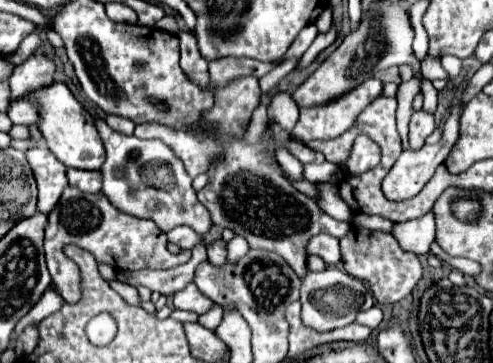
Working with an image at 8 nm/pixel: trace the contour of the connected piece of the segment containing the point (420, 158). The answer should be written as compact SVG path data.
M455 106L455 108L451 110L451 116L447 118L447 122L445 122L445 126L443 126L443 136L441 136L441 140L439 140L437 144L433 144L433 146L425 144L421 150L405 150L405 152L397 158L395 166L389 170L389 174L385 176L381 184L381 188L387 199L407 200L407 198L413 198L415 194L419 194L419 192L423 190L423 186L425 186L425 184L431 180L431 176L435 174L435 168L437 168L439 164L443 164L443 160L449 156L451 148L455 146L455 142L457 142L457 138L459 138L459 116L461 116L461 110L459 110L459 106Z

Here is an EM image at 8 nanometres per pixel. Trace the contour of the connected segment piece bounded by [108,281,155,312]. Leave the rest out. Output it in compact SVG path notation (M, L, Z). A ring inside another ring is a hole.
M109 281L108 284L123 298L123 300L127 304L133 306L140 306L143 309L147 310L147 312L155 312L155 306L153 306L153 302L141 301L136 288L118 281Z

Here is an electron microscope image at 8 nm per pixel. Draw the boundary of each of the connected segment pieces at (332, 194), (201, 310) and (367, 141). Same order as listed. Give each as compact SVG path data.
M317 184L317 188L319 188L319 194L321 194L319 208L323 212L333 216L335 220L349 222L353 218L353 210L349 210L349 206L341 198L341 194L337 194L337 184Z
M193 284L185 286L183 290L177 290L173 304L175 304L175 308L191 310L197 314L205 314L213 306L213 302L209 298L205 298L205 294L201 294L201 290L197 290L197 286L193 286Z
M359 134L355 138L355 144L353 144L353 150L351 150L351 156L349 156L349 162L345 162L343 170L349 172L349 174L363 174L371 168L375 168L381 160L381 148L365 134Z

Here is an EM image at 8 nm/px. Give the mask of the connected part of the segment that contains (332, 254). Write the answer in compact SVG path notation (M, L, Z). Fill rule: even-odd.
M327 234L313 236L309 246L307 246L307 252L321 256L329 266L337 266L341 262L339 238L333 238L333 236L327 236Z

